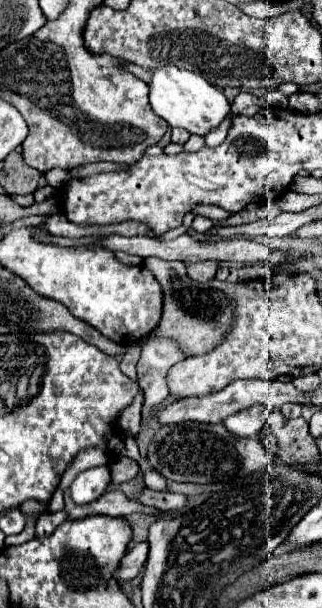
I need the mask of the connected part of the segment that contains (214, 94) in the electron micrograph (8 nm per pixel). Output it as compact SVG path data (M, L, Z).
M165 66L161 70L153 70L153 80L149 84L151 94L151 108L157 116L169 122L169 126L185 128L189 134L207 136L211 130L219 128L219 124L229 116L231 104L227 102L223 90L211 86L205 78L189 72L179 70L175 66Z

